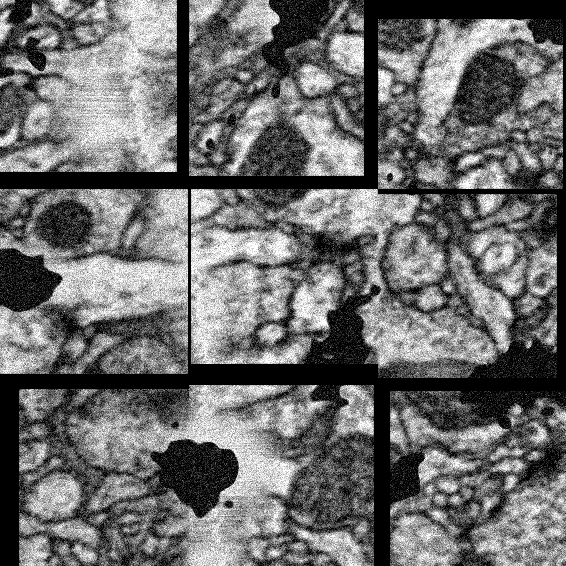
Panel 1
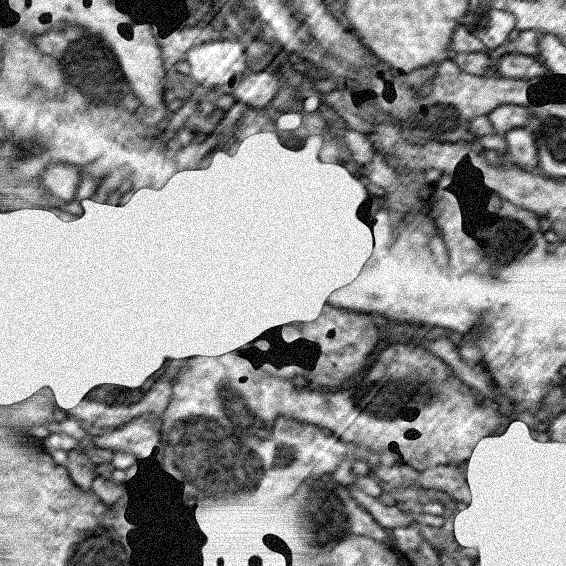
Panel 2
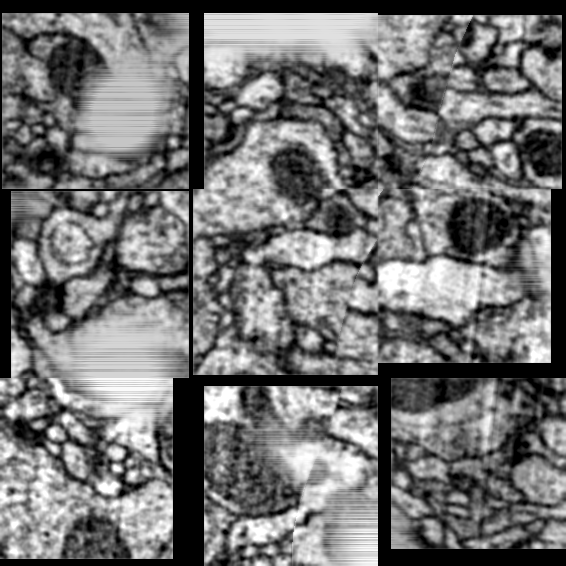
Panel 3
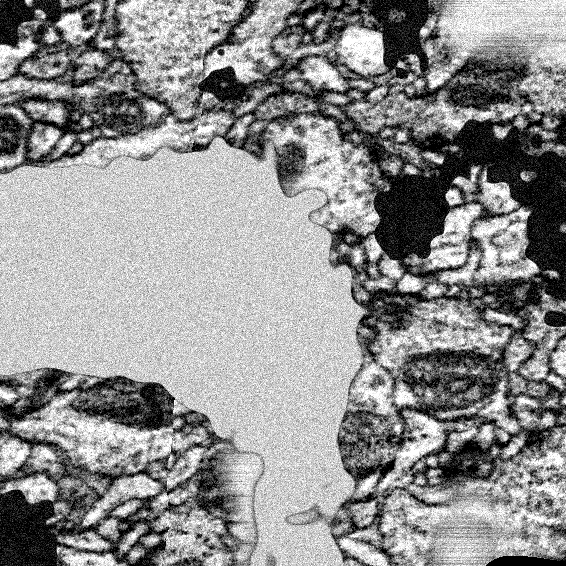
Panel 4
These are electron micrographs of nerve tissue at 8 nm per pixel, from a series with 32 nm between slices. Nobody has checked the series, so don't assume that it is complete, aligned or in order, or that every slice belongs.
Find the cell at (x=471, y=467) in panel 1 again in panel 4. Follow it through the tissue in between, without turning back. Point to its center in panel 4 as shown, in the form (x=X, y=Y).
(x=425, y=434)

